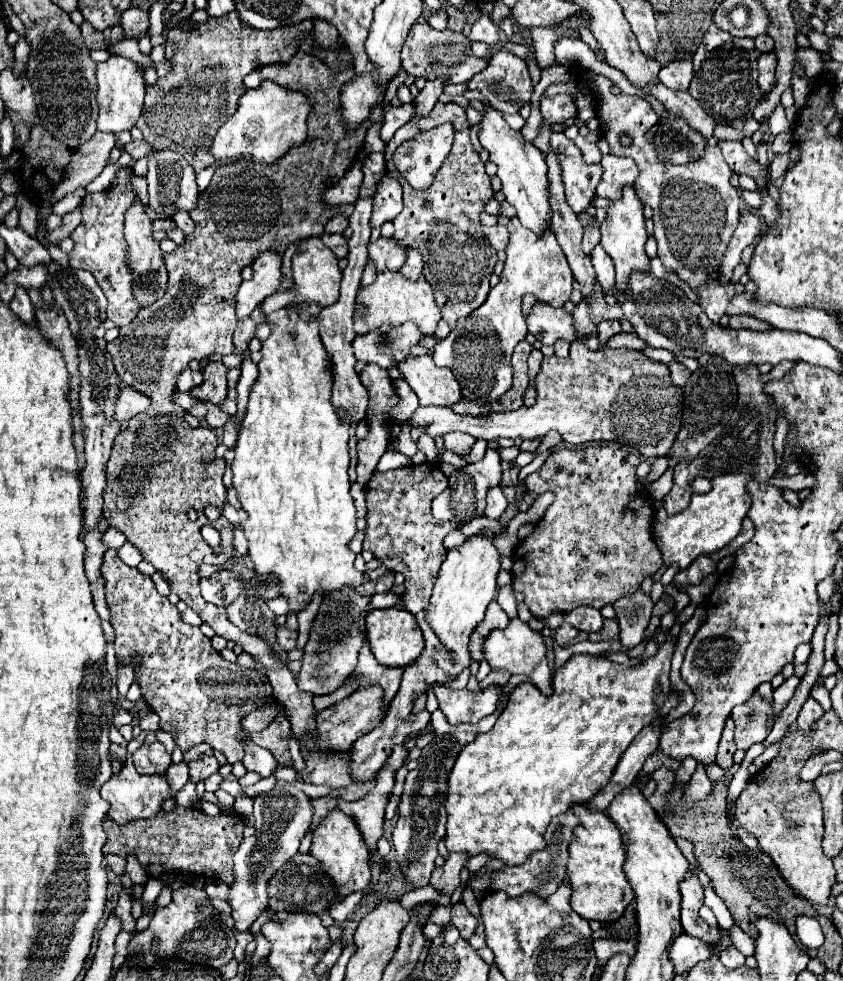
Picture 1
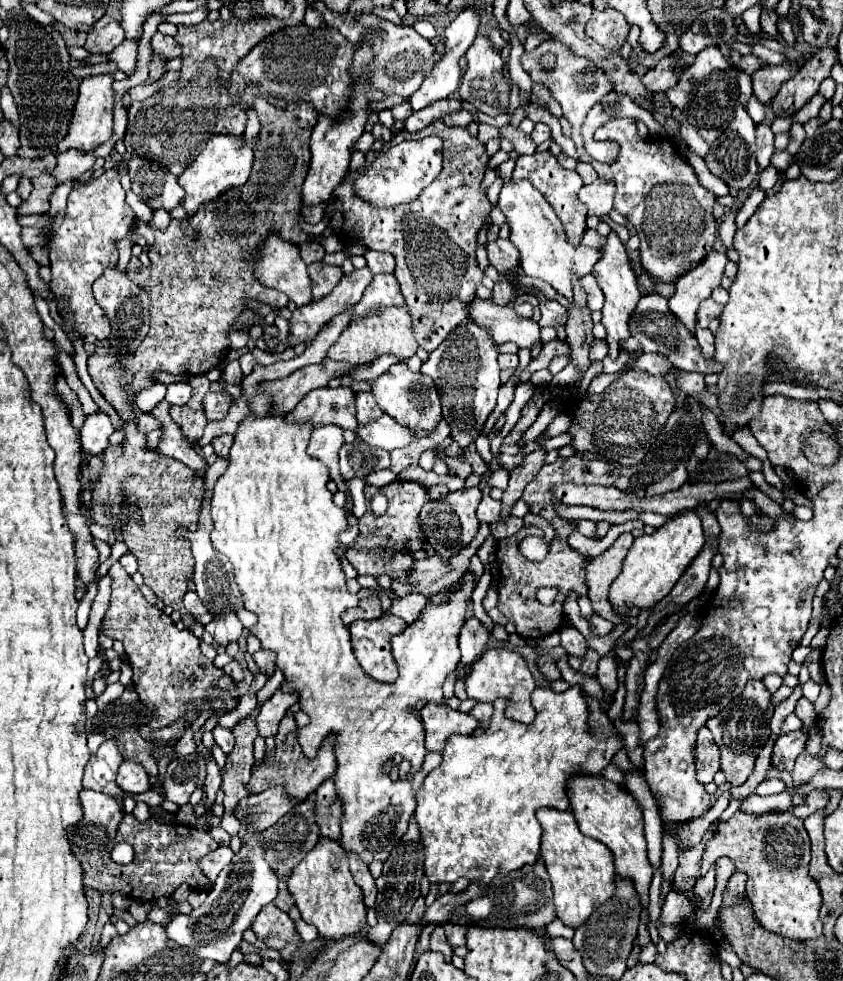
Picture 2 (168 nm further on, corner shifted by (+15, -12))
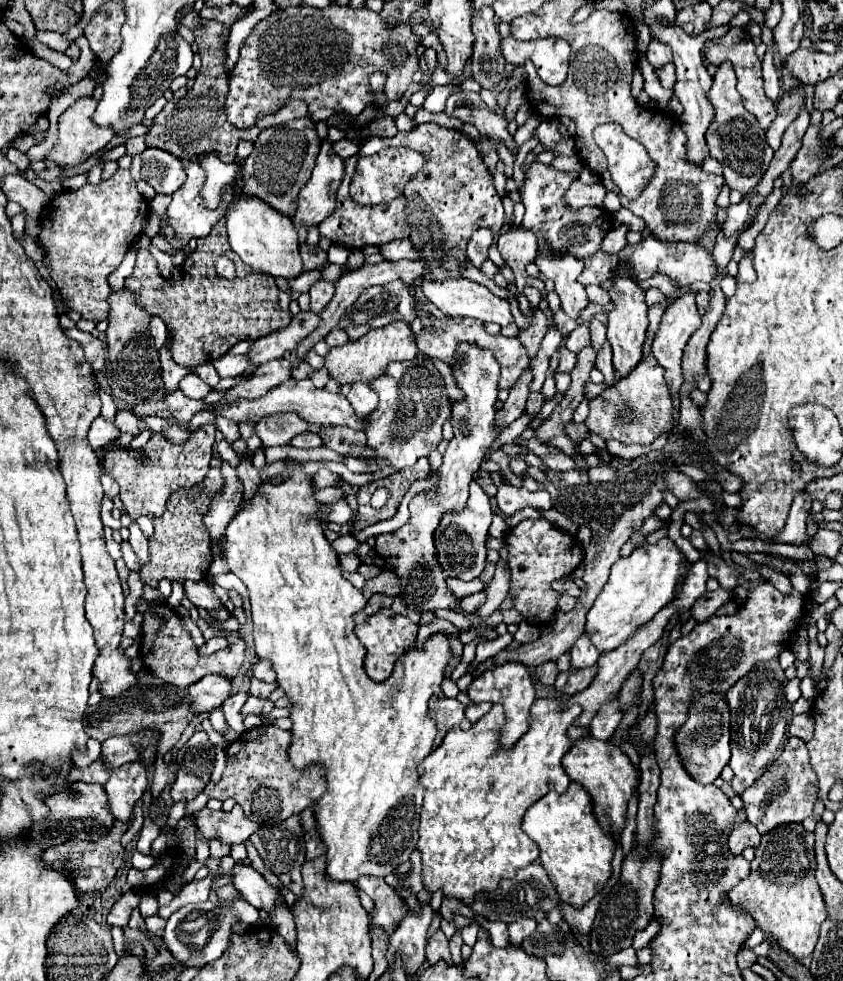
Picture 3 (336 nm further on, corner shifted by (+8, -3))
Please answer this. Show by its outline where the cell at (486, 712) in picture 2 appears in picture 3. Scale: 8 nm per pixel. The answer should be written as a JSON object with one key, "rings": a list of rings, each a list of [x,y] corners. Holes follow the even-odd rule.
{"rings":[[[479,703],[479,705],[469,705],[467,709],[465,709],[465,715],[467,715],[467,719],[471,721],[471,723],[477,723],[487,711],[491,709],[491,703]]]}

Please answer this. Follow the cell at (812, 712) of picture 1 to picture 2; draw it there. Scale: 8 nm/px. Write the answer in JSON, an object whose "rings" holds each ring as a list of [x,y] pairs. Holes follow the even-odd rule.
{"rings":[[[794,730],[788,734],[782,734],[776,740],[774,752],[772,752],[772,764],[780,770],[792,770],[794,760],[798,754],[806,748],[806,734],[802,730]]]}

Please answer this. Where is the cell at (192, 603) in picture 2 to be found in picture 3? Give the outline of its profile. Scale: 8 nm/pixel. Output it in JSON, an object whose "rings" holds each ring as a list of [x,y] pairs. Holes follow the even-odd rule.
{"rings":[[[185,581],[183,583],[185,589],[185,597],[195,605],[195,607],[203,607],[203,609],[215,609],[221,607],[219,597],[215,595],[213,587],[207,585],[205,581]]]}

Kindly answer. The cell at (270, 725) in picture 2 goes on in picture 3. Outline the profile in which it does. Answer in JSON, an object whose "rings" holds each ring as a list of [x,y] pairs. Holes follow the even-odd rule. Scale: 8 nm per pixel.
{"rings":[[[249,697],[245,707],[241,709],[241,715],[243,717],[247,717],[247,715],[267,715],[271,709],[273,709],[273,703],[267,703],[267,701],[257,699],[257,697]]]}

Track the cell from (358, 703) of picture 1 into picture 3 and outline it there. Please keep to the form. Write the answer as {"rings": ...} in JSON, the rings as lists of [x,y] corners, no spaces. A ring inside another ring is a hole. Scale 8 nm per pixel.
{"rings":[[[259,725],[247,729],[237,741],[233,741],[225,749],[227,767],[217,783],[207,783],[205,793],[213,799],[225,801],[235,799],[245,817],[259,823],[271,825],[279,823],[291,815],[301,813],[305,807],[319,801],[325,791],[325,771],[319,765],[309,767],[307,771],[295,771],[287,763],[287,747],[291,741],[291,733],[279,729],[277,725]],[[275,799],[275,801],[269,801]]]}

